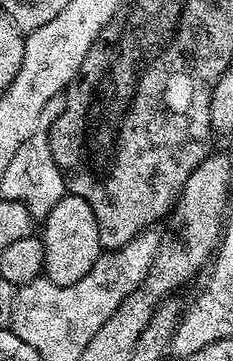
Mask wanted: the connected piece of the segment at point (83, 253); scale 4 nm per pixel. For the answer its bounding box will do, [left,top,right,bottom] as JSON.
[39,195,102,286]

